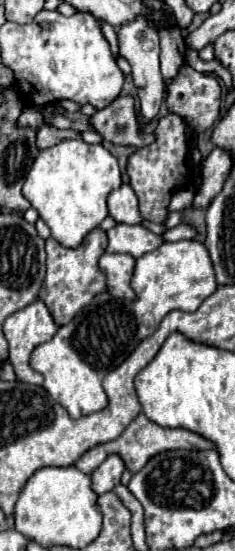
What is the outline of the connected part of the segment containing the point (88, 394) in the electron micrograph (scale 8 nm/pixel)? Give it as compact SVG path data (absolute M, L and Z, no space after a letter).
M200 241L162 243L156 251L150 251L136 261L132 275L132 289L138 295L136 301L116 301L110 293L98 295L80 315L76 315L76 319L60 327L48 343L42 343L32 351L30 367L42 373L42 387L72 419L102 411L108 405L108 397L102 389L106 373L116 369L132 353L138 341L156 331L158 323L170 311L196 311L216 287L208 249Z

